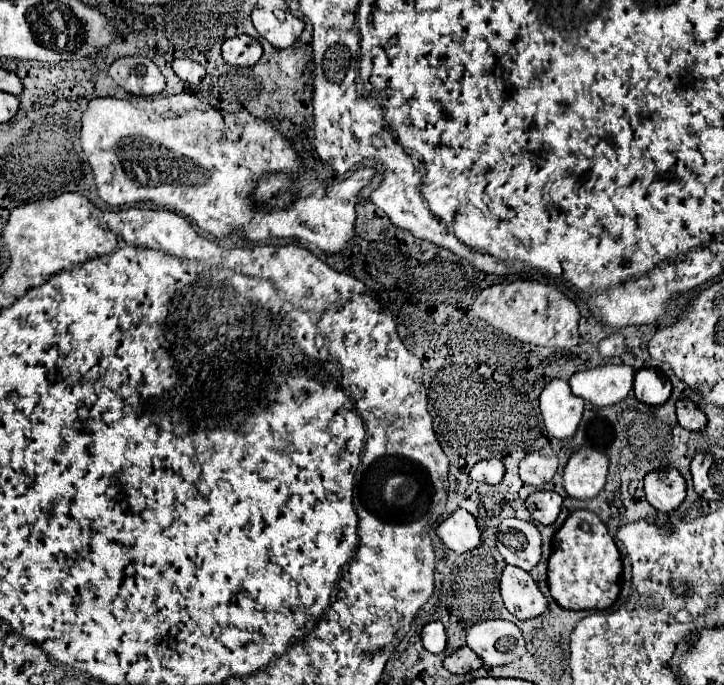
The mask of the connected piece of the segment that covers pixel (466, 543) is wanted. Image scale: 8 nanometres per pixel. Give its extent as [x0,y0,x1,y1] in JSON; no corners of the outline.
[436,509,480,553]

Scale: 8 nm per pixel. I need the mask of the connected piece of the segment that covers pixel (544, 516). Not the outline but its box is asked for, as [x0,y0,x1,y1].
[526,491,562,525]

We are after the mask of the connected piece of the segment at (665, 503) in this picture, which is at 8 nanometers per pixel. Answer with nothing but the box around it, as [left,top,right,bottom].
[644,467,686,511]

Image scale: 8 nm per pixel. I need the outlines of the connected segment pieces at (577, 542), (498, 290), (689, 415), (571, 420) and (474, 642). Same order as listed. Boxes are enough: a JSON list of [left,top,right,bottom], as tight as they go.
[[548,511,622,609],[472,279,581,349],[676,399,706,431],[540,379,584,437],[466,619,526,667]]

